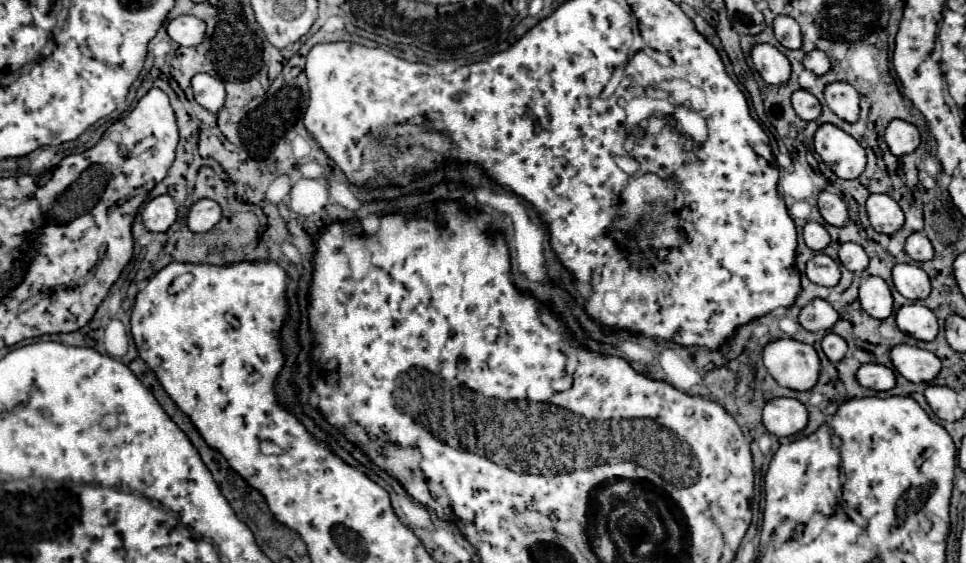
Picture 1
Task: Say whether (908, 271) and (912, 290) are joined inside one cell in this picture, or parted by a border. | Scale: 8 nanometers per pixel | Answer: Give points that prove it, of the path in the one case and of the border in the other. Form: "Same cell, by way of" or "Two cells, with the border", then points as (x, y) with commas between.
Same cell, by way of (913, 281)

